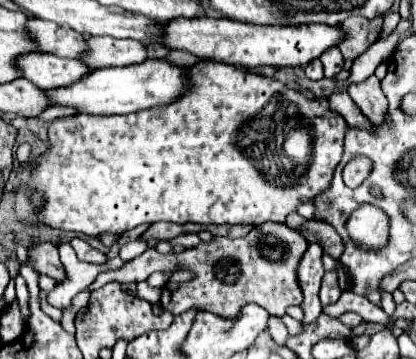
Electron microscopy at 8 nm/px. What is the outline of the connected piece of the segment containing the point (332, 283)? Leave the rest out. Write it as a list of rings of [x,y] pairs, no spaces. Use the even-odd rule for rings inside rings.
[[[326,272],[322,278],[322,288],[320,288],[320,300],[324,306],[334,304],[340,298],[340,288],[338,288],[338,276],[336,272]]]

